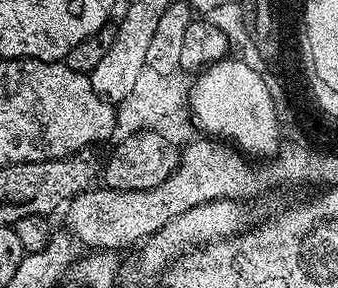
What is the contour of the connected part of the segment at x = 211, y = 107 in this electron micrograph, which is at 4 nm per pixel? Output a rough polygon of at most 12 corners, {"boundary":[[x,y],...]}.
{"boundary":[[208,64],[190,88],[194,127],[248,157],[281,147],[263,73]]}

